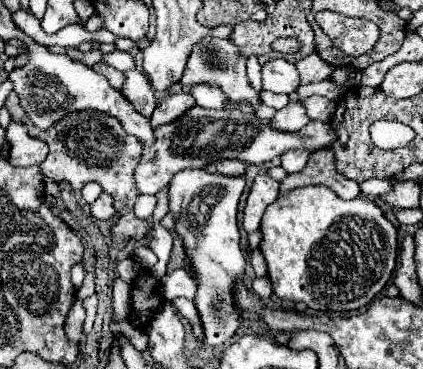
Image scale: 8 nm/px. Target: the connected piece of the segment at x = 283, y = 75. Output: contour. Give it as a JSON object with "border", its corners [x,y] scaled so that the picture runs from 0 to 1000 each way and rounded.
{"border":[[[636,163],[617,179],[622,244],[688,255],[707,233],[707,201],[678,163]]]}

